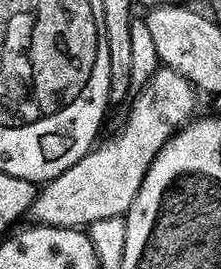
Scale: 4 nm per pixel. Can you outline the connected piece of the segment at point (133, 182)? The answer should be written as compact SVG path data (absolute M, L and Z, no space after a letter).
M168 68L157 69L145 86L136 91L136 95L125 127L114 138L105 143L102 141L75 165L67 168L67 172L55 176L38 189L28 212L28 217L36 225L68 230L89 228L95 221L128 214L145 173L163 144L194 117L193 105L198 97L192 82Z

